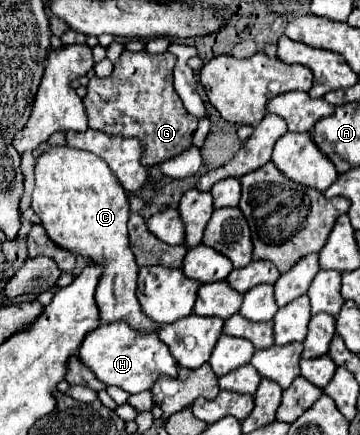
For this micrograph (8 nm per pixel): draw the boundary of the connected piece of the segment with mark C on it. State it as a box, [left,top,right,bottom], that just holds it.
[31,147,159,333]

